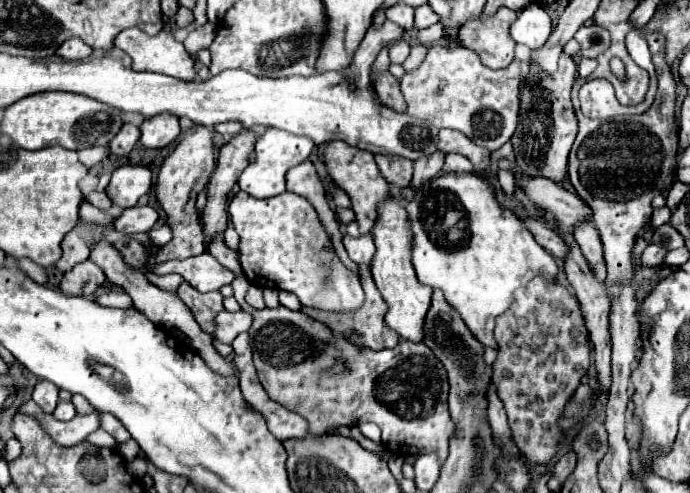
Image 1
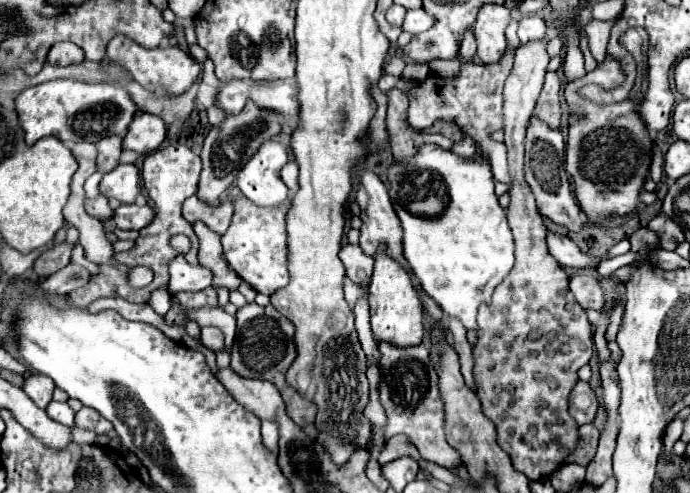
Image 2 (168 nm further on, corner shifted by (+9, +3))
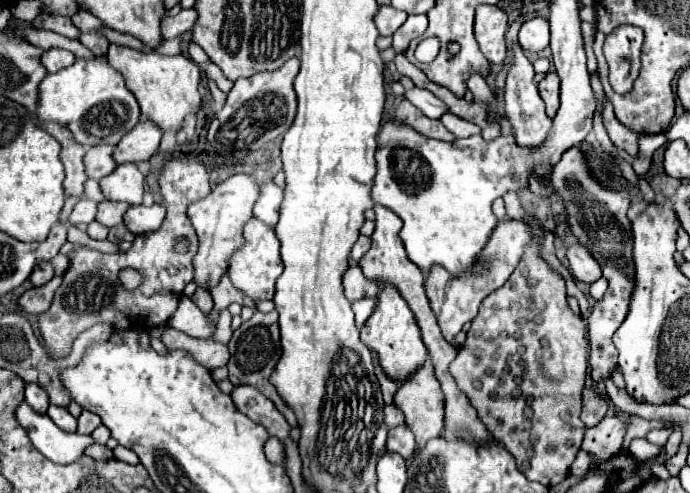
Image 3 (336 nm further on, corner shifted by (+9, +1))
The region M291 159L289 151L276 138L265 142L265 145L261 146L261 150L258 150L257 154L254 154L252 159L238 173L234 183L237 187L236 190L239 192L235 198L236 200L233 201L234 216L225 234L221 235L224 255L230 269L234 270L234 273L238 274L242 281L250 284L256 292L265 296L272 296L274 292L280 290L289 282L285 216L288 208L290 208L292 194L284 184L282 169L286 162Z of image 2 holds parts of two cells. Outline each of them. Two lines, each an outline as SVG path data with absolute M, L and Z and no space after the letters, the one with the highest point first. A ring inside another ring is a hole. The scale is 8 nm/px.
M278 139L265 142L238 173L234 183L236 190L256 206L281 205L292 197L282 177L282 169L291 159Z
M241 194L235 199L234 216L225 234L221 235L226 261L230 269L256 292L272 296L289 282L285 216L290 208L291 199L274 207L256 206Z

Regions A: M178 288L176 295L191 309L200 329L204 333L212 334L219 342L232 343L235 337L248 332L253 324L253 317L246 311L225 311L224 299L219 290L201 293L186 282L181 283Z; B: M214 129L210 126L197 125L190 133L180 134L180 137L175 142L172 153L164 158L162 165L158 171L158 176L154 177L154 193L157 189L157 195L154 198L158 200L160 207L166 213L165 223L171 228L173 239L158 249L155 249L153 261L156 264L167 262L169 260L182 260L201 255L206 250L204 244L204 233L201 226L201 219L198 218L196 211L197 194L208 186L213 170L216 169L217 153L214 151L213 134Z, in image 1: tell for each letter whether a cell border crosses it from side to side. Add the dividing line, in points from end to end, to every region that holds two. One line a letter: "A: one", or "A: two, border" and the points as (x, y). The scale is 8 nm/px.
A: two, border (223, 309), (214, 319), (213, 335)
B: one

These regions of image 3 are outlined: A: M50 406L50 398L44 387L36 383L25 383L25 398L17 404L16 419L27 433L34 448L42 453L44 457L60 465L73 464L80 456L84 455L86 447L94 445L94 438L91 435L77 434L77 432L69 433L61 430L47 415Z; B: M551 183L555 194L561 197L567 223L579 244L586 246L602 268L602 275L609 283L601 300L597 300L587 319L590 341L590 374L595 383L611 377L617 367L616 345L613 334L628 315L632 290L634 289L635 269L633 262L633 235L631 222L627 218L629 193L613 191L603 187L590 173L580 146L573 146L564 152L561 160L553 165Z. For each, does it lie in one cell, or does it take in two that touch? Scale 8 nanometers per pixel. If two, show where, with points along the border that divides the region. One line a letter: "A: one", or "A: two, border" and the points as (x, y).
A: two, border (22, 400), (36, 411), (46, 413)
B: one

